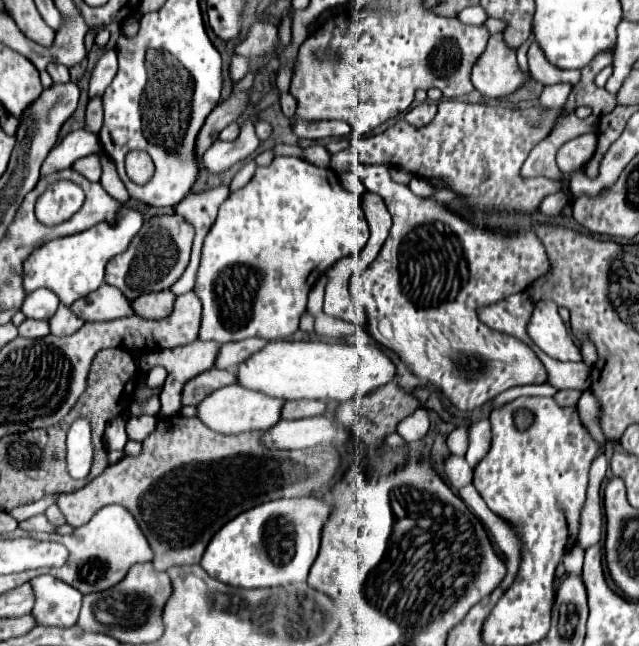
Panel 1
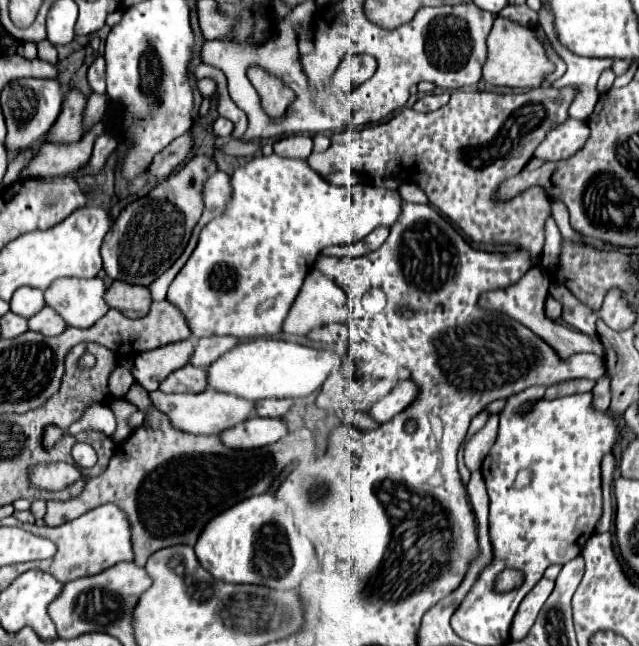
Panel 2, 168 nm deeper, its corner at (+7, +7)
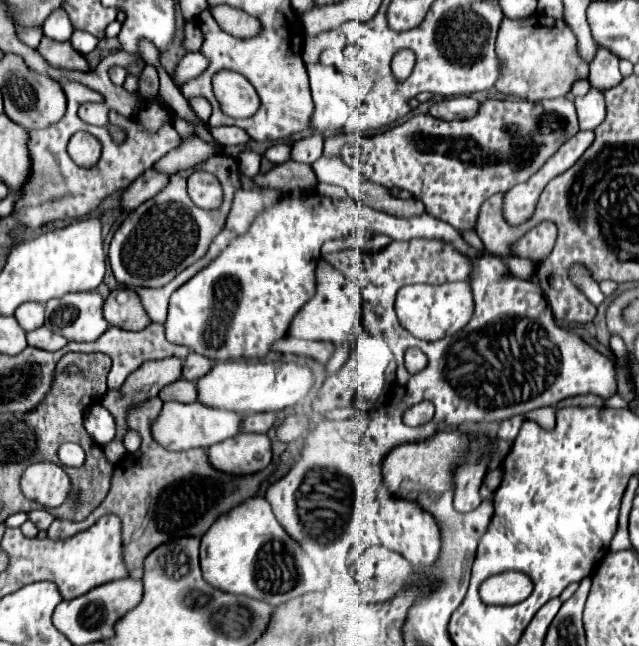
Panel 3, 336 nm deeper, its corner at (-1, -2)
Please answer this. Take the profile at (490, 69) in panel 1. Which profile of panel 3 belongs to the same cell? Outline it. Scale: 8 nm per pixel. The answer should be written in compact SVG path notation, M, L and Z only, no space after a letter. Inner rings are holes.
M544 14L510 20L504 18L496 38L496 54L502 62L496 90L522 100L546 100L566 96L572 82L588 78L588 64L576 54L576 36L560 20Z

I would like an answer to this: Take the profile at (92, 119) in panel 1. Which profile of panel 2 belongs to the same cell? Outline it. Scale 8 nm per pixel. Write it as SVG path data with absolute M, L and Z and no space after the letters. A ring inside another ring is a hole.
M102 55L94 59L94 63L88 69L88 83L94 93L104 93L106 91L106 61Z

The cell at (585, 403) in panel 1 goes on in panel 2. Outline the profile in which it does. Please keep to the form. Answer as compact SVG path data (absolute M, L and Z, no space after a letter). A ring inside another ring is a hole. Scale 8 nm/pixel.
M608 375L600 377L592 393L594 393L594 407L600 411L606 411L610 407L610 377Z

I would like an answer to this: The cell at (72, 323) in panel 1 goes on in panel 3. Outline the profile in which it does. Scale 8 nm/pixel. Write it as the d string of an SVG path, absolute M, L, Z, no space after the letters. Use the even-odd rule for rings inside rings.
M46 326L28 332L26 338L28 338L28 346L36 346L36 348L44 348L44 350L60 350L60 348L64 348L64 346L68 344L68 342L64 340L64 336L54 334L54 332L52 332L50 328L46 328Z

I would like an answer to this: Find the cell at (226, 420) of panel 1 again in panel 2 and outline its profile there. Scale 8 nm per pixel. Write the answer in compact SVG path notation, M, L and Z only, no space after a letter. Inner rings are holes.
M210 389L202 391L202 393L196 393L196 395L152 391L150 399L160 411L164 411L168 415L172 427L176 427L180 431L186 431L186 433L192 433L192 435L220 435L224 429L246 421L254 411L252 401L238 399L236 395L228 395L228 393L210 391Z

